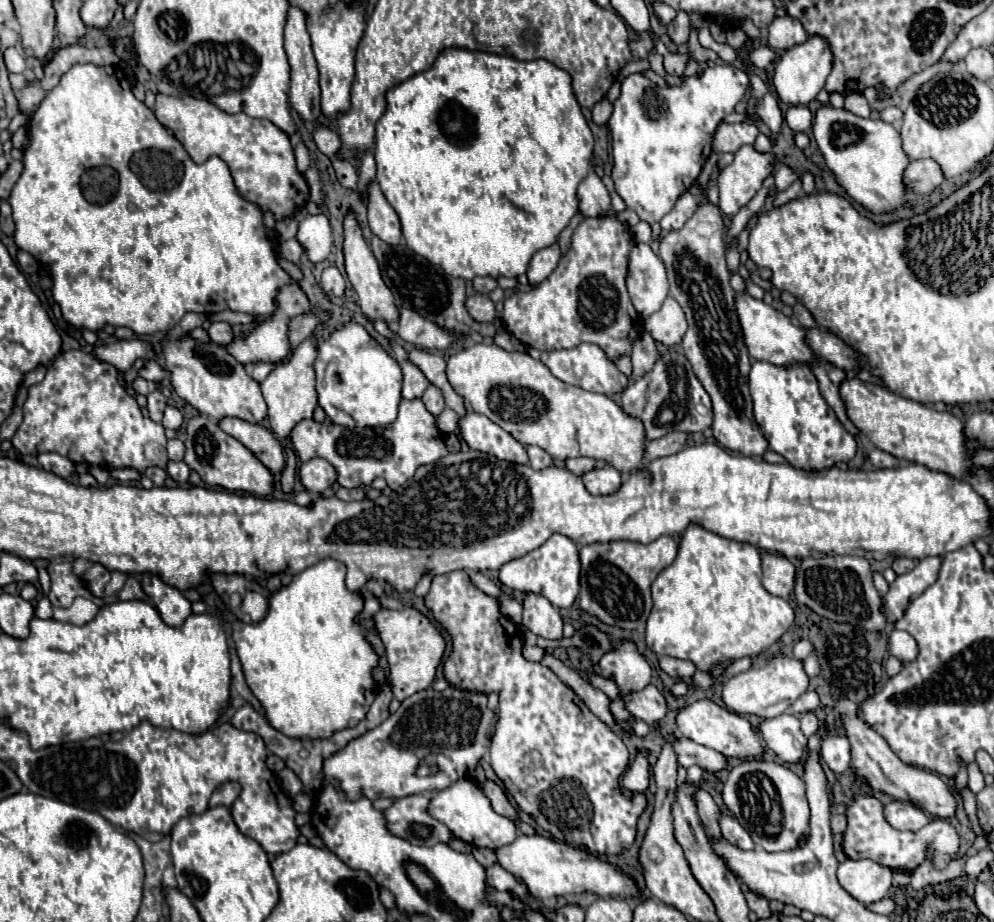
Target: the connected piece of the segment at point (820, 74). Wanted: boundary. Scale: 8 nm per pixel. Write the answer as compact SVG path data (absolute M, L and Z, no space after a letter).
M808 36L804 44L792 46L776 62L776 72L774 72L776 94L782 102L792 106L808 104L824 88L830 70L832 70L832 50L828 48L828 40L824 40L822 36Z

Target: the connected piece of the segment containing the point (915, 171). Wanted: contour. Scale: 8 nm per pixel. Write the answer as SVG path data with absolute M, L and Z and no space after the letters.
M912 160L904 170L904 188L910 194L930 194L940 186L944 174L934 160Z

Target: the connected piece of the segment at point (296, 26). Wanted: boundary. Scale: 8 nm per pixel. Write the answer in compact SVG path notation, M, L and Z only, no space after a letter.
M290 8L290 12L288 12L288 22L286 22L286 30L284 30L284 48L286 48L290 68L292 68L288 102L300 114L302 120L318 122L318 118L322 114L322 110L320 110L318 68L316 68L316 60L314 60L314 54L312 54L312 46L310 46L310 36L308 36L308 30L306 30L306 18L304 18L304 12L300 8Z

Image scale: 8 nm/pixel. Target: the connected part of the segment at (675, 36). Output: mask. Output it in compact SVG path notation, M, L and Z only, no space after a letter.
M678 12L676 20L672 24L668 24L668 36L676 46L682 46L688 42L688 34L690 34L690 18L684 12Z

